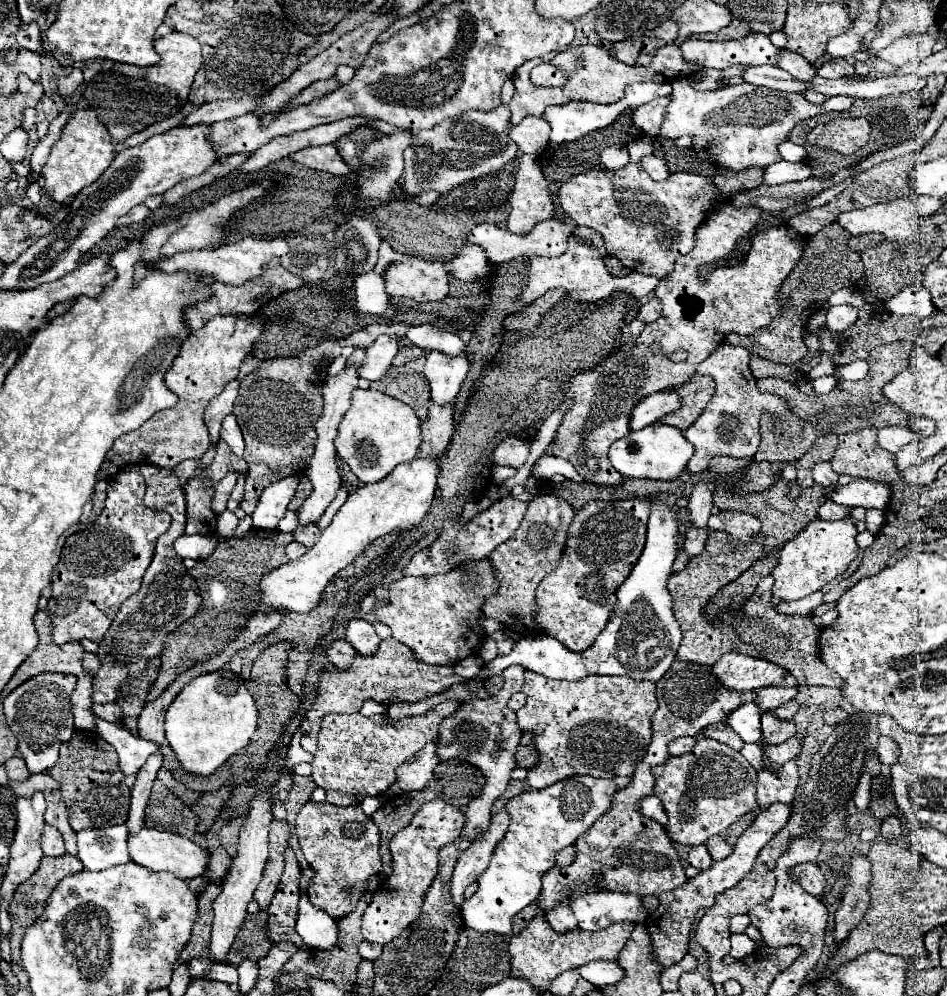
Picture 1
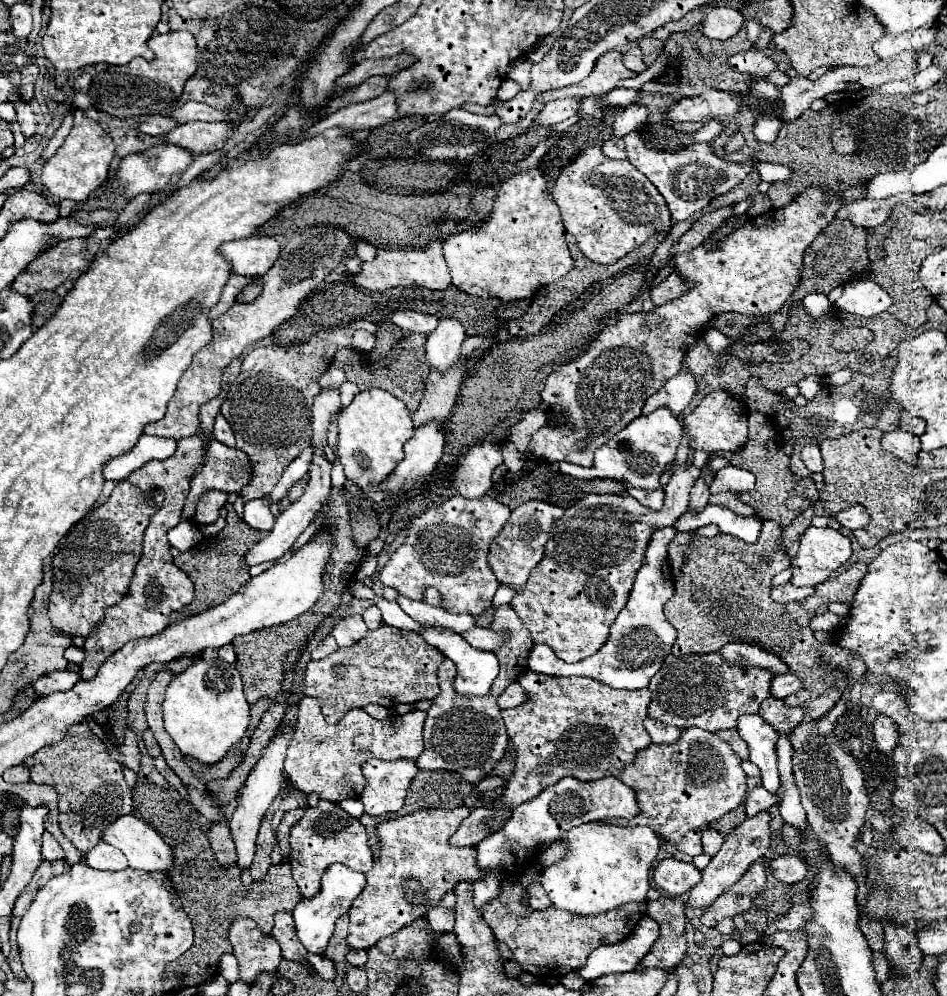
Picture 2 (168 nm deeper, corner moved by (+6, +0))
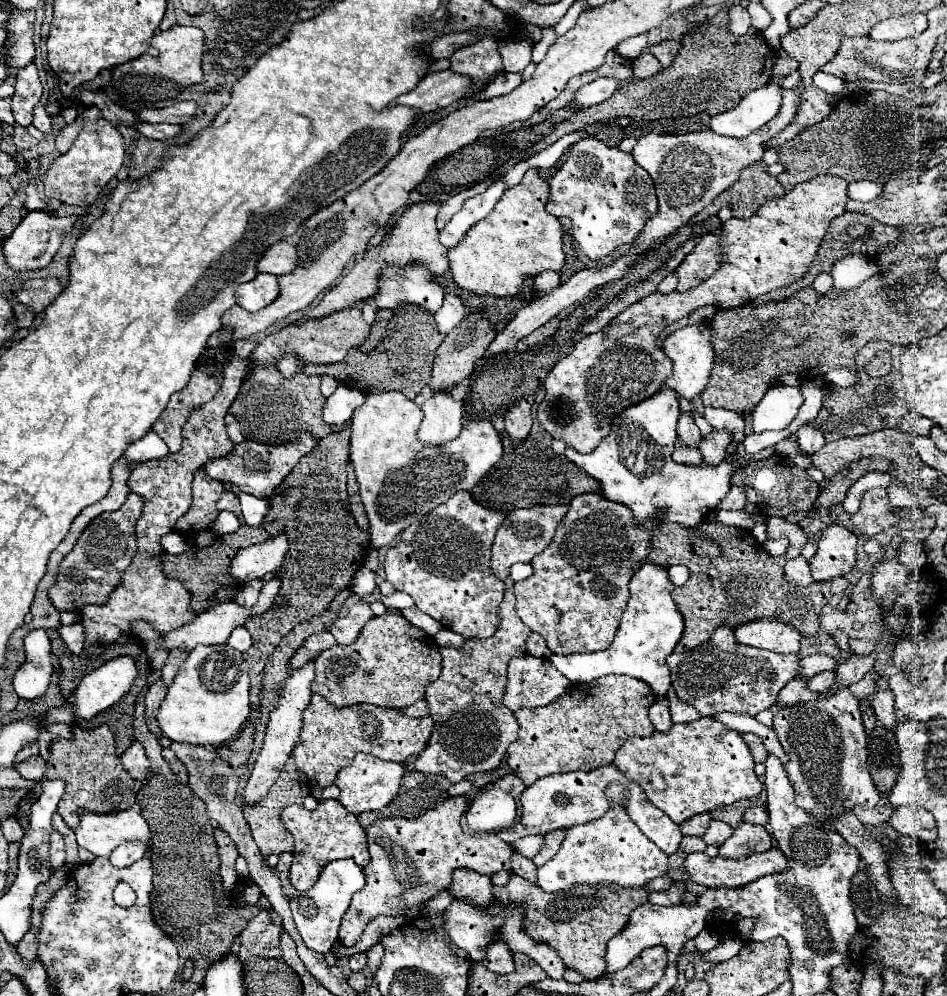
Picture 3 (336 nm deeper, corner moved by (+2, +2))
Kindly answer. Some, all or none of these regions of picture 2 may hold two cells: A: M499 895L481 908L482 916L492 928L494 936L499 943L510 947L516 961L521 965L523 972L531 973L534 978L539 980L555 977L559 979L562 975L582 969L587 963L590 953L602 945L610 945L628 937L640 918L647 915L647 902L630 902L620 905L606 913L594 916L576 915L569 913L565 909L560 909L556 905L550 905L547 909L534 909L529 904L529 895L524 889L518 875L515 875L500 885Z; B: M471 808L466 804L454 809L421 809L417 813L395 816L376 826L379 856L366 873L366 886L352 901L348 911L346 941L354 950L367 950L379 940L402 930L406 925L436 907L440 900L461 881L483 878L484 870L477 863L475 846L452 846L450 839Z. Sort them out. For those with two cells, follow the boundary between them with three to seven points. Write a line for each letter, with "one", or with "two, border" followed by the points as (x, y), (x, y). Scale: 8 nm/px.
A: one
B: one

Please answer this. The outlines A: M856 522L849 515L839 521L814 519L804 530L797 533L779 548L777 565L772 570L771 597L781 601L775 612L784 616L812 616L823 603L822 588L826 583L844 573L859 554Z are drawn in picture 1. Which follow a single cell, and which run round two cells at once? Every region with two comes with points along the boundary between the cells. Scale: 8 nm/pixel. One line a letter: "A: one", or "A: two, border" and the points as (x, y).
A: two, border (820, 590), (818, 589), (796, 600), (781, 602)

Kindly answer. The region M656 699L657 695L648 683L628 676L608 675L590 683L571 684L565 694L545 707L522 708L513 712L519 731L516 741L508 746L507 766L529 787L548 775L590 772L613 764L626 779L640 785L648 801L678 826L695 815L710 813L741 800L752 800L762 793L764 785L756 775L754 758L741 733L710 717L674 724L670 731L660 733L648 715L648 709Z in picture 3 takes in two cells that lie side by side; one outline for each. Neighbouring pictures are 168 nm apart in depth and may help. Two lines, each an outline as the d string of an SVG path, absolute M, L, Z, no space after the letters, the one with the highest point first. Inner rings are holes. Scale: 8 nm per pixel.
M608 675L590 683L571 684L565 694L545 707L513 712L519 731L516 741L508 746L507 766L529 787L548 775L590 772L611 765L626 739L653 735L648 709L656 699L648 683L628 676Z
M710 717L674 724L670 731L664 733L654 730L650 737L629 737L618 749L613 765L626 779L640 785L648 801L678 826L695 815L710 813L741 800L757 798L764 790L755 772L754 758L746 742L743 742L741 733L728 729L716 718Z

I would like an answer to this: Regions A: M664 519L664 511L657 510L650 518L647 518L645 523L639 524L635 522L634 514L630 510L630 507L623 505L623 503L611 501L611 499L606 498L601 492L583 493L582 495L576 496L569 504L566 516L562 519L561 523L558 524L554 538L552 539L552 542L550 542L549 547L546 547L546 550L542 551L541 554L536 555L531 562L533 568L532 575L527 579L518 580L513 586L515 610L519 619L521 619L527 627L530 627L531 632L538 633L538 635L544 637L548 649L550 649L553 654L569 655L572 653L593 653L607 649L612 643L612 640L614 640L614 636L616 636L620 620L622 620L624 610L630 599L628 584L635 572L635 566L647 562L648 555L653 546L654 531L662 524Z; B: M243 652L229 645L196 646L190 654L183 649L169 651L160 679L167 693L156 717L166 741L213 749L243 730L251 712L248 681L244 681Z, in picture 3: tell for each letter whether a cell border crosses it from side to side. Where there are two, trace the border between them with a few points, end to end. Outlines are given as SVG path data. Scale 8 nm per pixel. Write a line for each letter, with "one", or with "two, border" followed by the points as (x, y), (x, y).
A: one
B: two, border (188, 654), (169, 684), (169, 688)

